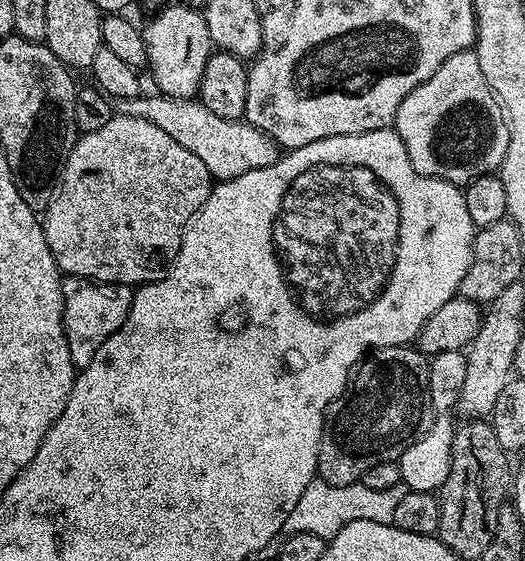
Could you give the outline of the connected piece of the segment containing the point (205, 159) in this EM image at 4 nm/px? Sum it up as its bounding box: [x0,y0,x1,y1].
[114,93,278,181]

